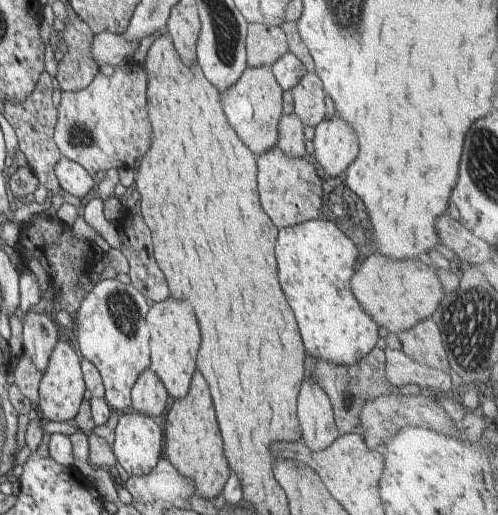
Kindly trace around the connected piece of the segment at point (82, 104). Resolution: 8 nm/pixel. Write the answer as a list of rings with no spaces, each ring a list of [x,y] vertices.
[[[136,63],[127,67],[114,66],[114,75],[106,77],[99,72],[84,90],[78,92],[62,92],[62,101],[57,109],[57,125],[53,139],[61,156],[77,162],[92,178],[98,171],[111,168],[135,169],[150,149],[152,127],[147,113],[147,74],[142,64]]]

